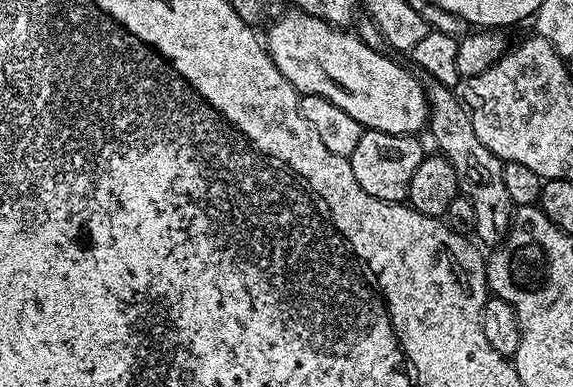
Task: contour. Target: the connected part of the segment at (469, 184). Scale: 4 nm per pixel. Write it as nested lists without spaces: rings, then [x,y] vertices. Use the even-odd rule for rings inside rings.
[[[429,80],[425,86],[427,103],[430,105],[428,131],[431,131],[437,150],[456,169],[459,192],[469,200],[476,210],[475,236],[485,245],[492,245],[502,225],[513,218],[514,206],[504,186],[503,169],[505,164],[487,149],[476,136],[470,112],[461,103],[461,98],[449,87]]]

